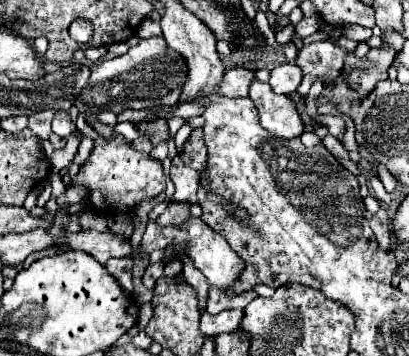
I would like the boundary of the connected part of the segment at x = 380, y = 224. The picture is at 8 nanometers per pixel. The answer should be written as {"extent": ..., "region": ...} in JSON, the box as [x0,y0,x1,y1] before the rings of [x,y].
{"extent":[370,210,392,252],"region":[[[378,210],[372,220],[370,220],[370,226],[372,226],[372,232],[378,240],[378,248],[386,250],[386,252],[392,252],[392,240],[390,240],[390,220],[386,216],[386,210]]]}

